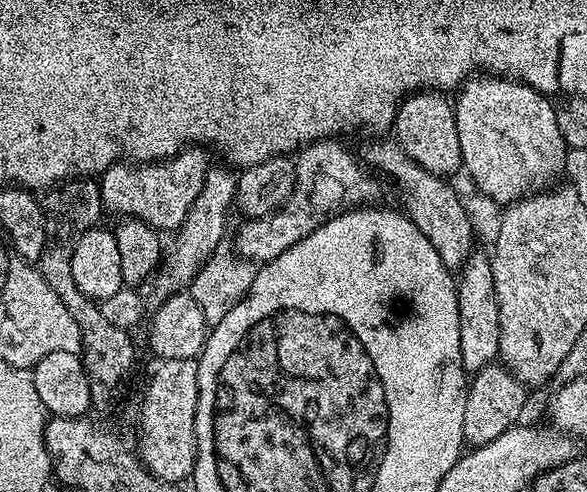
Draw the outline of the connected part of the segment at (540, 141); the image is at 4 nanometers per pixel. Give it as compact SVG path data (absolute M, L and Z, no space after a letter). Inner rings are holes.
M471 76L457 87L457 94L458 99L455 97L452 105L460 136L462 170L470 173L475 188L484 197L509 204L559 181L568 147L564 136L560 136L560 124L556 124L555 103L547 95L526 82L497 76Z

